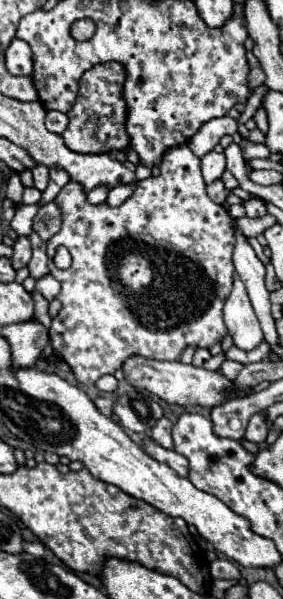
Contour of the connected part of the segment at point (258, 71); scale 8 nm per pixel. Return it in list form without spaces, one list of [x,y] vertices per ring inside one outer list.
[[[250,55],[248,57],[250,59],[250,75],[248,75],[248,85],[250,85],[250,89],[254,91],[256,87],[260,87],[262,83],[264,83],[264,79],[266,79],[266,75],[264,75],[264,71],[262,71],[262,67],[258,65],[258,61]]]

